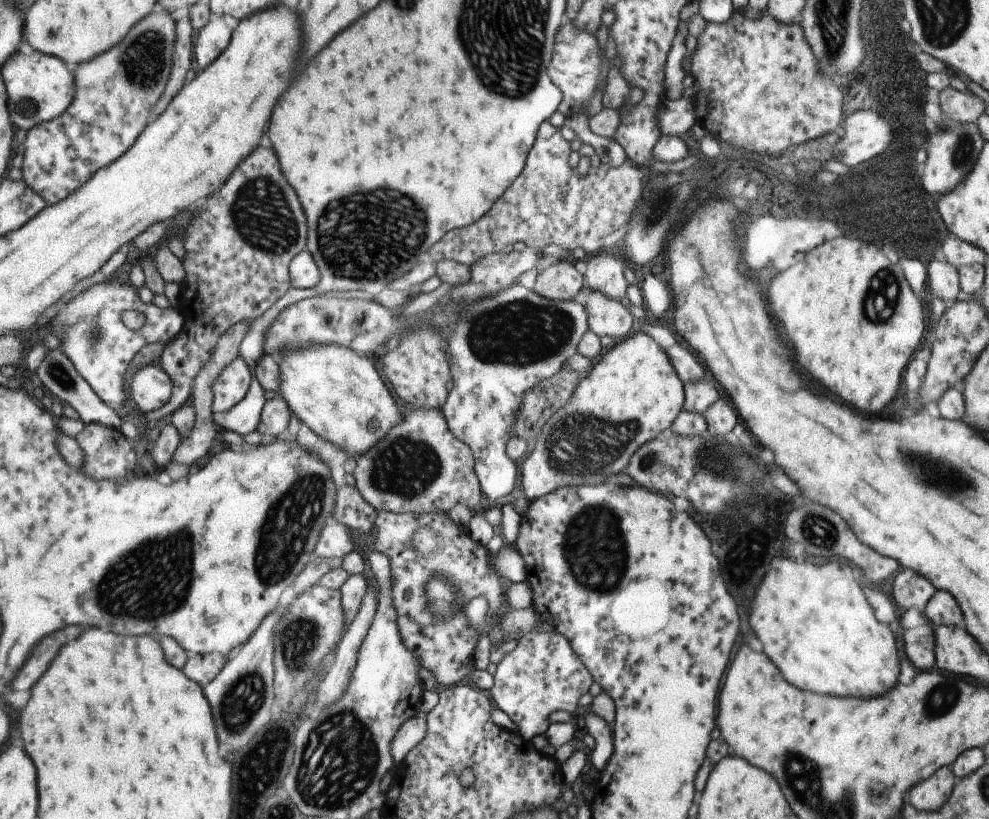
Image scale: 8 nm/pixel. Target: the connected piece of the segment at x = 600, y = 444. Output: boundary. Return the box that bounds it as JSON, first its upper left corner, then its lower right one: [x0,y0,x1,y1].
[521,332,683,501]

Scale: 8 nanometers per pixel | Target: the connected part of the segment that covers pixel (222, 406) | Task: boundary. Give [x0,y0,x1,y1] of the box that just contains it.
[211,357,252,413]

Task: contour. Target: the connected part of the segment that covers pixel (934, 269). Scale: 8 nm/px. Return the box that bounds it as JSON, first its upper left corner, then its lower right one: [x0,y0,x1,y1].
[927,257,961,302]

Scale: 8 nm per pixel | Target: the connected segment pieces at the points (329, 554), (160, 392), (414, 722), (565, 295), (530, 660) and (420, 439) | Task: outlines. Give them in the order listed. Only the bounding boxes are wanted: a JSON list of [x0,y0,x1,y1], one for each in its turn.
[[313,520,351,558],[129,364,172,413],[389,710,427,766],[532,259,582,301],[490,625,593,741],[352,407,481,513]]

